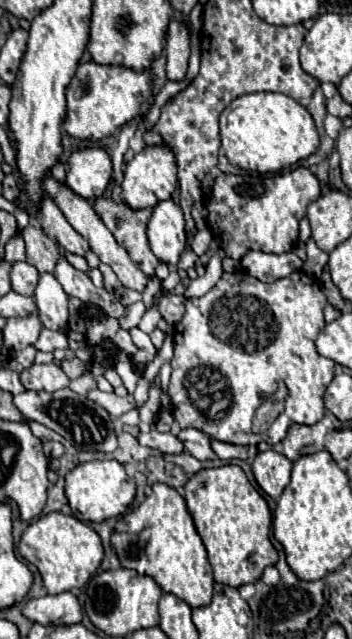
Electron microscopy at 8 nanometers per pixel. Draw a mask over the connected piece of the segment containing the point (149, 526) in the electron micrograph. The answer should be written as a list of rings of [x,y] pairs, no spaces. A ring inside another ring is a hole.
[[[154,484],[152,494],[124,516],[128,530],[112,534],[112,546],[124,568],[152,576],[164,592],[178,596],[192,608],[206,606],[212,600],[212,568],[200,534],[186,508],[186,500],[168,484]]]

